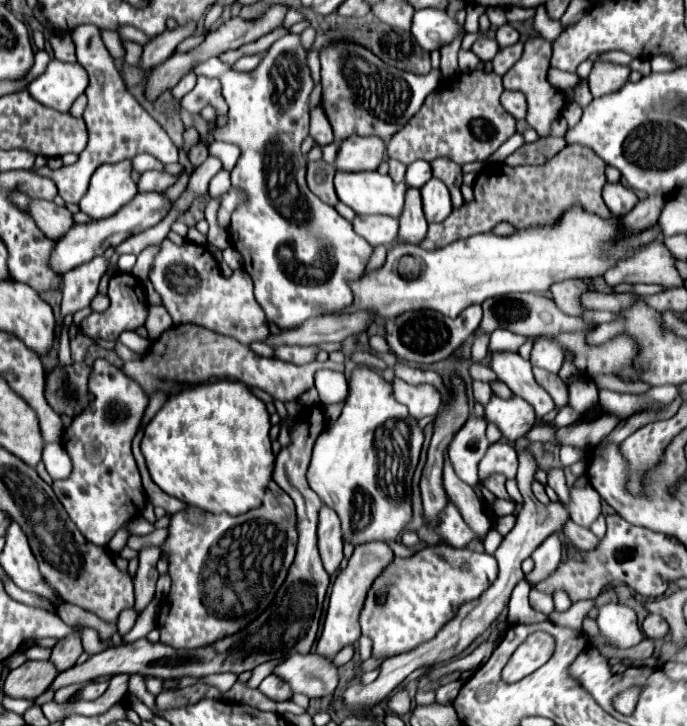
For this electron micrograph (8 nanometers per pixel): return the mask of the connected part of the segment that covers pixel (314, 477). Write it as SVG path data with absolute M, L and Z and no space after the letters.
M356 368L350 380L350 392L340 418L326 426L314 444L312 460L308 466L310 488L332 508L342 520L342 540L348 544L360 542L396 542L402 530L412 520L412 476L420 460L424 432L408 418L408 410L392 398L392 386L374 370Z

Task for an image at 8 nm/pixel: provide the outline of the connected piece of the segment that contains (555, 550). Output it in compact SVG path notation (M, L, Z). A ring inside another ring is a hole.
M554 532L552 536L548 536L548 540L544 540L536 548L536 552L532 552L534 570L524 576L528 580L528 584L538 584L538 582L546 580L550 574L554 574L560 564L562 550L564 550L564 544L560 544L560 534Z

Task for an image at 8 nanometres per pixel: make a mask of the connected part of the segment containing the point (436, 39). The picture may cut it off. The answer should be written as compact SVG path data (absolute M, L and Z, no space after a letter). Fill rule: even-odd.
M426 8L418 10L412 20L412 34L418 44L426 50L440 50L442 46L450 44L460 32L460 24L448 16L446 10Z

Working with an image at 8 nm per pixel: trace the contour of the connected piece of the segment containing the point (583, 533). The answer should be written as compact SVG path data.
M568 520L568 522L564 524L562 532L564 532L578 548L582 548L582 550L592 550L592 548L596 548L596 544L600 542L588 528L578 526L578 524L572 524L572 520Z

